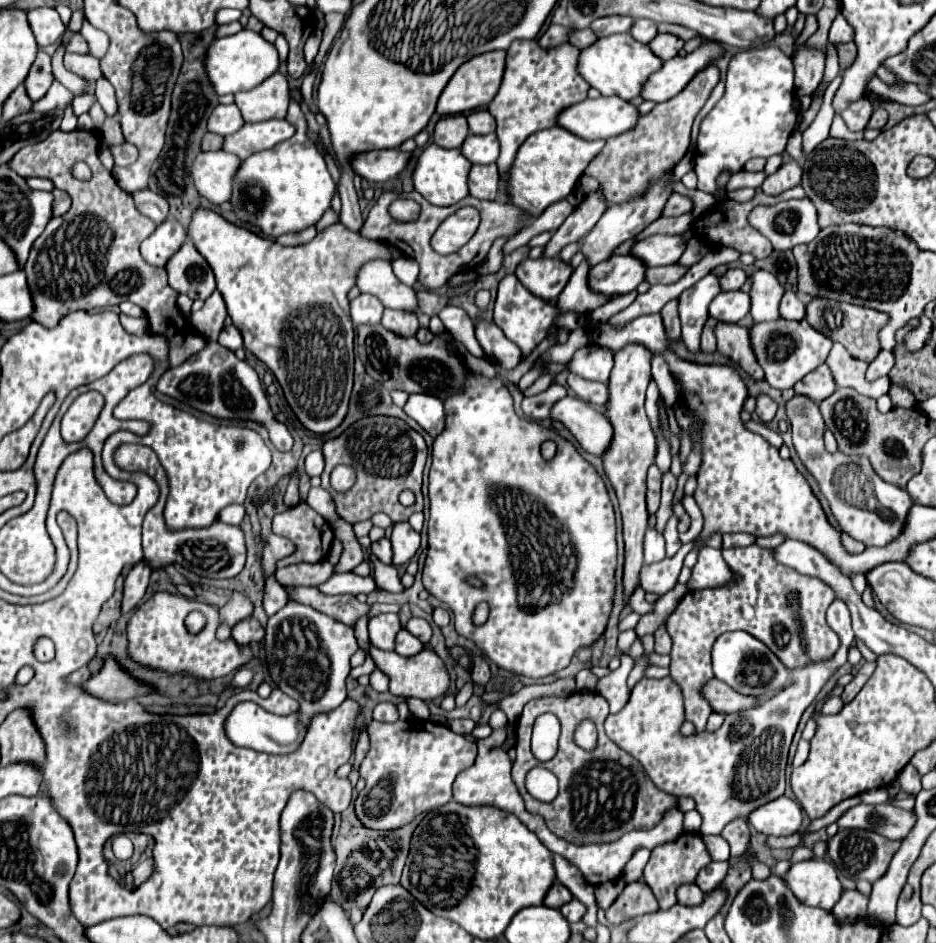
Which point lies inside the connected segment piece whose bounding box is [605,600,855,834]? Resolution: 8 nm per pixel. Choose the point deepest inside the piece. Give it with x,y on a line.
730,772

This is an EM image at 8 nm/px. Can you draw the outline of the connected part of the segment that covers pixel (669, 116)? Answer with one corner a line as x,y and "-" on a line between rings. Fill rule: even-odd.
709,64
709,68
697,72
689,86
673,96
673,100
661,102
649,114
643,114
641,122
637,122
637,128
631,128
631,132
623,132
621,136
613,136
607,140
605,148
591,160
589,168
585,170
585,174
601,182
607,202
621,204
633,196
639,196
649,188
653,180
657,180
663,172
673,168
685,156
689,148
693,120
707,102
717,82
719,68
715,64

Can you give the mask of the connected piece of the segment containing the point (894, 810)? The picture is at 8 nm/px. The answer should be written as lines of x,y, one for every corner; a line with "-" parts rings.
859,804
851,810
847,810
839,818
839,828
865,828
873,830
879,836
885,836
887,840
905,840
909,834
909,828
917,822
917,816
913,816
913,810
903,810
891,804

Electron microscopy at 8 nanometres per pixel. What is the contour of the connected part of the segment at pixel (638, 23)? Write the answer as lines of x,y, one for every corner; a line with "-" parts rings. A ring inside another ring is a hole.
635,20
633,28
631,28
631,36
639,42
649,44
649,40
653,40
657,34
657,24
653,24
651,20

